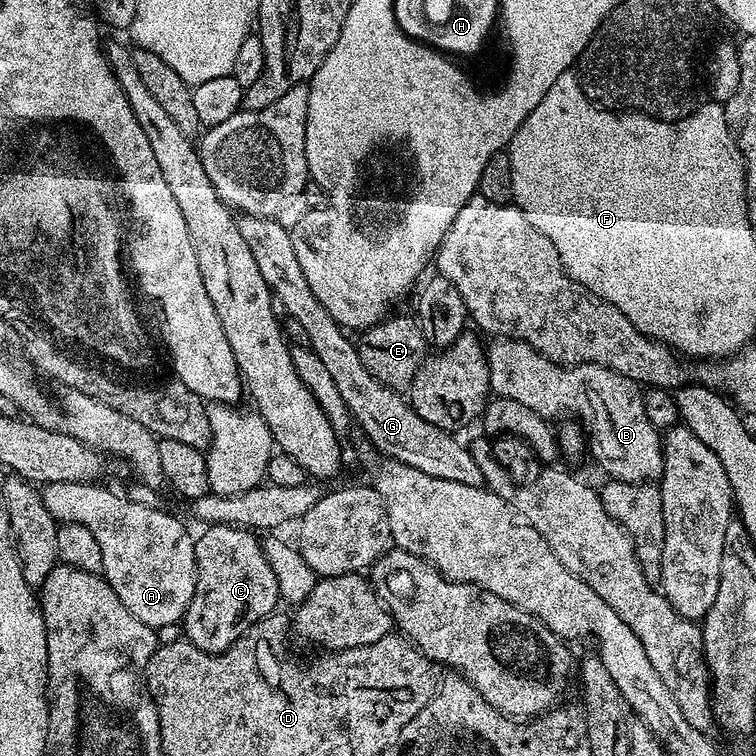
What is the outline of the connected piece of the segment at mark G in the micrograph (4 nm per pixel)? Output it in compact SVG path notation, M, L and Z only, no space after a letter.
M246 214L237 217L236 225L246 246L250 246L250 254L254 254L262 278L266 278L266 286L282 300L287 315L305 328L308 347L322 358L322 366L326 366L330 378L334 378L342 402L347 406L351 419L368 435L365 436L367 441L385 457L414 466L414 470L422 470L422 474L462 482L462 486L485 487L482 470L467 443L455 440L457 437L453 433L434 426L434 422L426 422L426 418L419 416L397 389L386 386L366 370L353 337L352 340L348 337L351 335L346 334L330 310L318 302L314 290L310 290L302 266L298 266L298 254L294 254L291 231L279 219Z

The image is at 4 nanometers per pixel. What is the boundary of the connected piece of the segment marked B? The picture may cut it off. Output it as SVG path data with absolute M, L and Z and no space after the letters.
M496 338L493 339L491 343L492 345L489 343L486 348L488 353L488 386L497 397L513 400L514 402L522 402L524 406L530 406L530 410L534 410L538 415L545 418L560 416L563 412L568 415L565 417L575 418L580 427L586 430L587 447L590 449L590 452L592 448L592 456L596 459L597 466L605 472L605 477L613 480L621 480L622 482L638 482L639 484L659 481L660 475L664 473L664 445L662 443L662 432L661 429L654 427L650 422L648 410L644 404L645 393L642 391L641 385L630 378L626 378L622 374L618 374L614 370L610 370L606 366L598 366L597 364L559 364L543 356L538 350L534 350L526 342L522 342L521 340Z

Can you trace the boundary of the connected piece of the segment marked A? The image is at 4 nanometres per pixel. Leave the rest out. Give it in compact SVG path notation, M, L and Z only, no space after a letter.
M100 482L45 484L44 505L59 523L78 522L78 526L87 526L94 533L102 549L102 575L114 594L118 594L122 606L138 622L146 622L146 626L157 630L179 625L190 606L190 598L194 598L196 585L193 533L188 533L187 526L178 517L164 512L163 507L135 504L127 495L119 496L102 485Z

